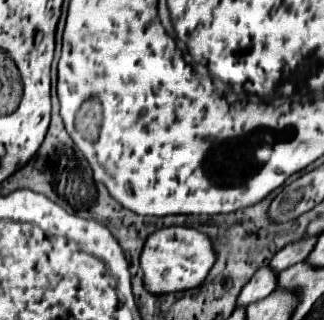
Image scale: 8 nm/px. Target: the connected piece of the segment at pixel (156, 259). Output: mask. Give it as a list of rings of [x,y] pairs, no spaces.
[[[171,226],[153,232],[147,238],[145,248],[141,252],[143,280],[153,294],[167,294],[167,292],[179,292],[179,290],[201,286],[213,262],[215,262],[215,254],[213,254],[211,240],[199,230],[183,228],[183,226]]]

